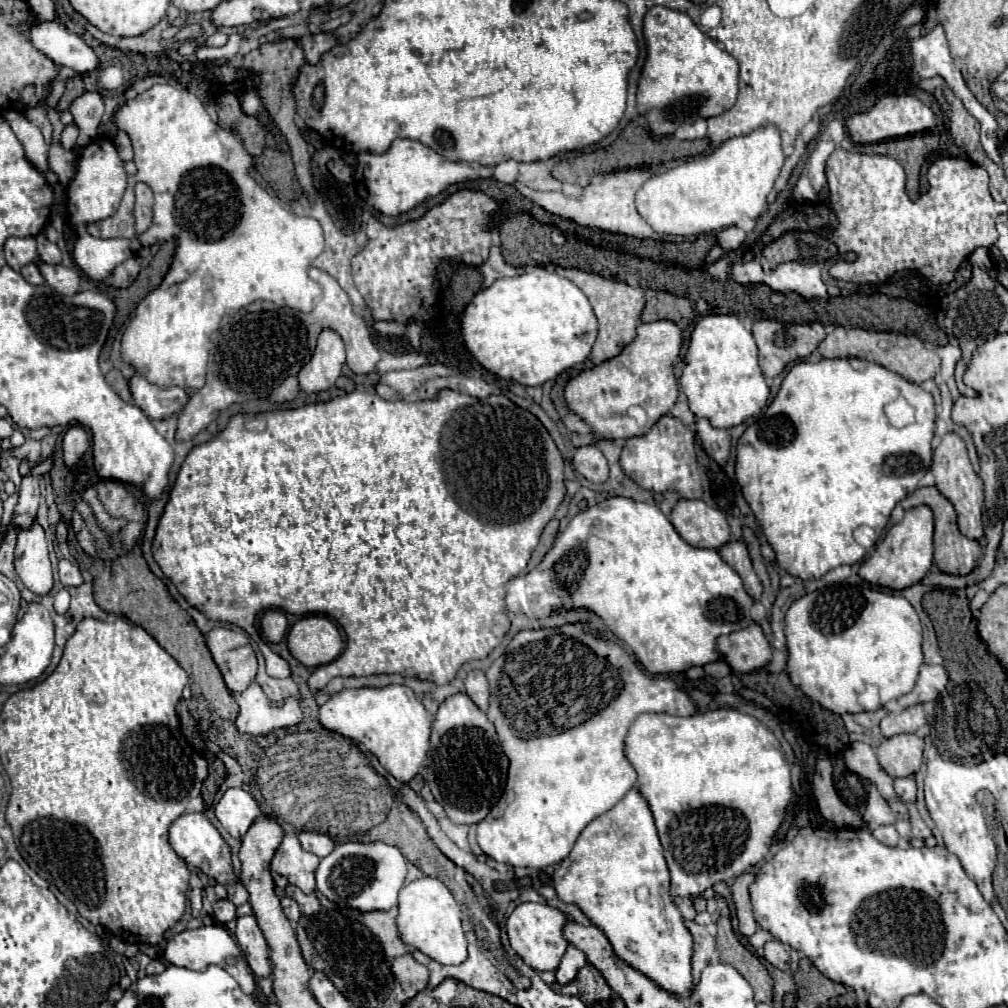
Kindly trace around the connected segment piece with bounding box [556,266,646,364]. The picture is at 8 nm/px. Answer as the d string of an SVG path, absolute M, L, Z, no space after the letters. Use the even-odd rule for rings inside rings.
M556 268L556 274L572 280L590 300L592 310L598 318L598 338L594 342L590 360L594 364L600 364L604 360L614 358L626 344L630 344L630 340L634 340L636 336L636 326L640 324L640 314L644 308L644 292L642 288L632 288L624 282L616 282L616 280L606 280L602 276L590 274L590 272L582 272L582 270L574 270L574 268Z

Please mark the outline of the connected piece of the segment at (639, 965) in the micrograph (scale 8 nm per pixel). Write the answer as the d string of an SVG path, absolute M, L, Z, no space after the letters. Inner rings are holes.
M636 788L582 830L570 856L556 866L552 882L562 902L576 904L602 928L622 962L680 1000L692 994L692 934L670 896L670 874L654 818Z

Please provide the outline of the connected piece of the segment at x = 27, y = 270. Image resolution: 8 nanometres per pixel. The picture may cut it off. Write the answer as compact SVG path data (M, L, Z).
M36 264L24 266L24 268L20 270L20 274L22 274L24 280L30 282L30 284L44 284L44 278L42 278L42 274L40 274L40 270L38 270Z

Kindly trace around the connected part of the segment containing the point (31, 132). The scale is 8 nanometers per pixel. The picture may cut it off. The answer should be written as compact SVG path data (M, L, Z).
M8 112L6 114L6 122L12 126L12 130L16 132L18 140L24 146L24 152L28 156L28 160L40 170L46 172L48 170L48 144L42 138L42 132L24 118L24 114L16 114L16 112Z

